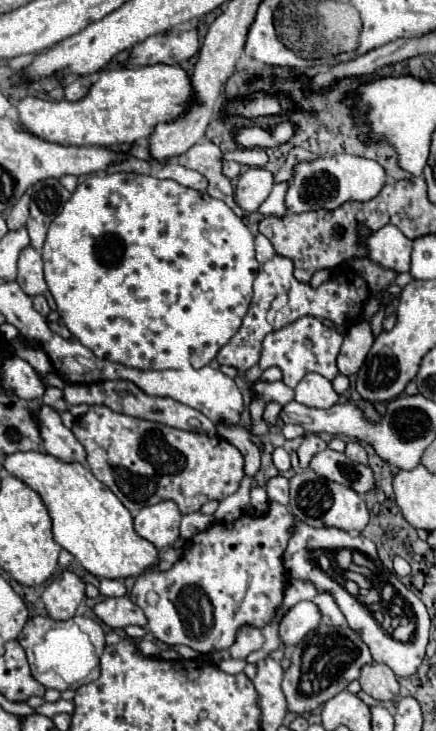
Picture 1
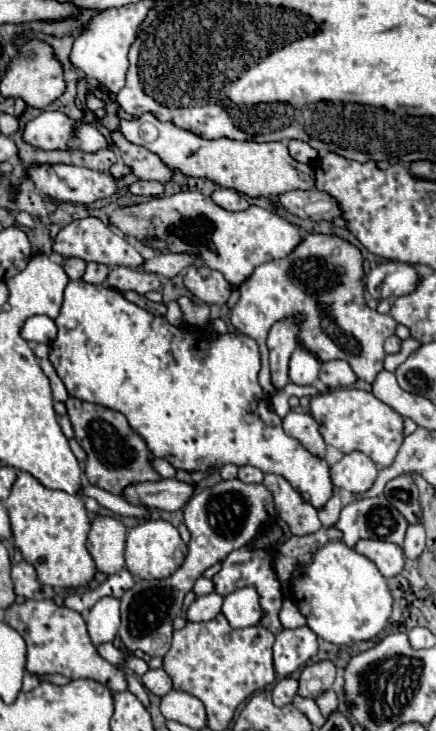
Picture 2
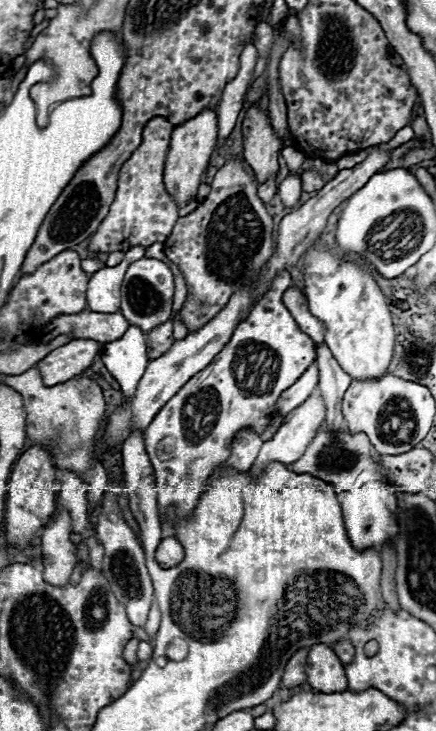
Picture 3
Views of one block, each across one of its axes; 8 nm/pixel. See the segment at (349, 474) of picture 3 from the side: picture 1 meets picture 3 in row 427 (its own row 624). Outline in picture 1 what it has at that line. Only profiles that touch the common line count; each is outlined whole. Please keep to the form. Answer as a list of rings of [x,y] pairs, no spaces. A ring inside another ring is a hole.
[[[318,626],[294,646],[290,668],[284,672],[282,692],[288,702],[288,710],[294,714],[306,714],[320,704],[342,692],[352,680],[360,676],[360,668],[370,664],[372,656],[360,636],[350,626]]]

